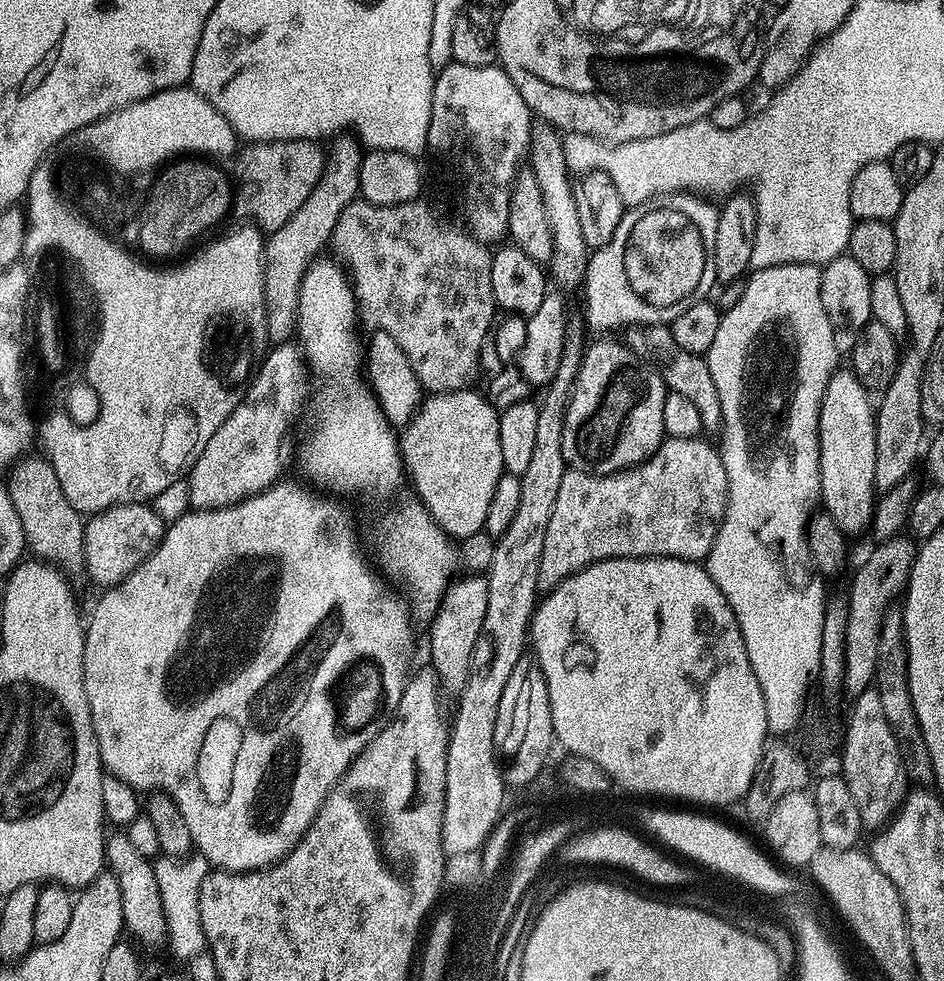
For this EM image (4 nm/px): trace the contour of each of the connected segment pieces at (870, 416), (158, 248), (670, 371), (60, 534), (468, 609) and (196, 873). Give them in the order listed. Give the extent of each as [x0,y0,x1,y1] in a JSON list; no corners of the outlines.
[[820,370,878,534],[138,159,232,255],[623,326,723,433],[6,455,85,573],[428,574,488,690],[153,852,212,962]]

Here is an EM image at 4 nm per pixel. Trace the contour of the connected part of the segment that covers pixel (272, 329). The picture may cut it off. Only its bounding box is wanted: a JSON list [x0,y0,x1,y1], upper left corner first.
[264,134,364,345]

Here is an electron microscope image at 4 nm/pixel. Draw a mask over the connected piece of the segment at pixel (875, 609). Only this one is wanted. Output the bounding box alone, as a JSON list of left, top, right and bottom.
[843,535,917,694]

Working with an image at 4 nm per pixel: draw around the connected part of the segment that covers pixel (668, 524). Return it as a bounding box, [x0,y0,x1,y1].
[537,438,728,590]

